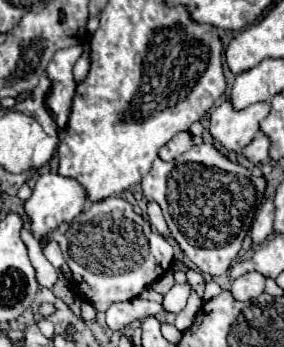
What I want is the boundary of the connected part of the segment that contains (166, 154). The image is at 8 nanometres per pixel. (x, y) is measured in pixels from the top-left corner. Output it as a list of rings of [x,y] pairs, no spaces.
[[[179,132],[177,136],[173,136],[161,150],[159,150],[159,158],[161,160],[175,160],[179,158],[183,152],[187,152],[193,146],[191,134],[189,132]]]

